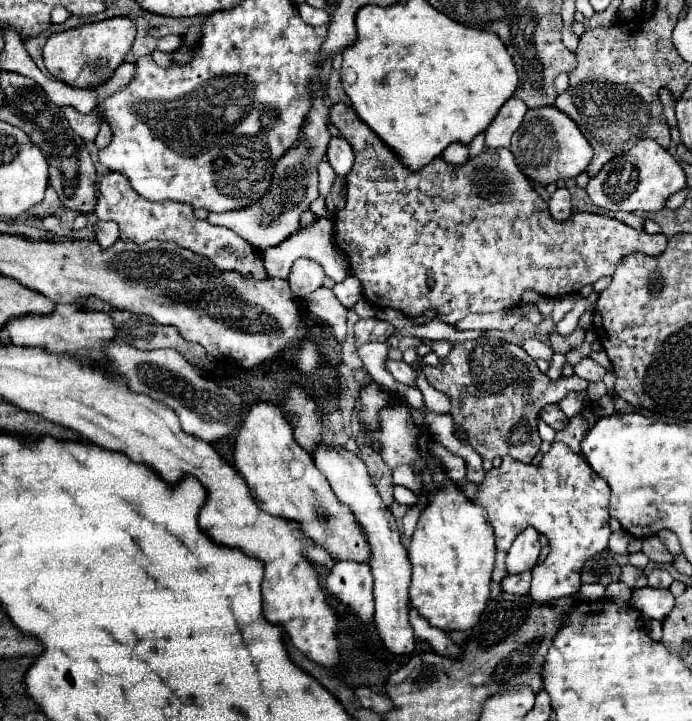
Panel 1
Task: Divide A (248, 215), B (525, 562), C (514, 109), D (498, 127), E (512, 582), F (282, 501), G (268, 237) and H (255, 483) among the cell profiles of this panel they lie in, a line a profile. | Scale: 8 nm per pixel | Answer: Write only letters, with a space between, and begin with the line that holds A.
A G
B
C D
E
F H

